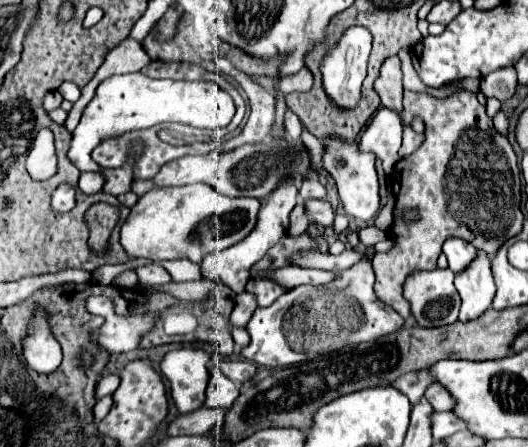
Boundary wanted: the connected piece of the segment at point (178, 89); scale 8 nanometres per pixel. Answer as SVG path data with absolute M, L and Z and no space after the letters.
M141 72L119 74L97 86L95 98L87 104L81 122L73 132L67 156L81 172L101 172L101 166L97 166L89 154L101 140L113 136L113 128L149 128L161 122L183 122L195 128L225 128L233 116L233 98L213 82L155 80Z

